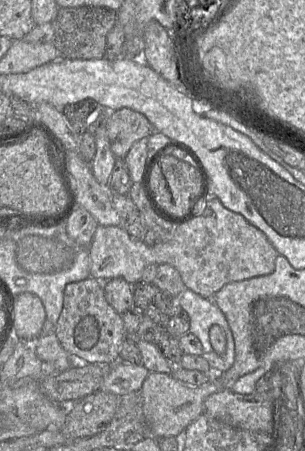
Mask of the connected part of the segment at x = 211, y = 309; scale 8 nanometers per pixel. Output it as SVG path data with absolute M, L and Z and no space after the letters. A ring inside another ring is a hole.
M186 289L177 299L190 317L189 333L194 334L202 343L204 353L213 351L209 338L209 330L213 325L220 326L226 336L226 351L223 355L227 370L231 368L235 359L235 342L233 333L224 313L210 298Z

